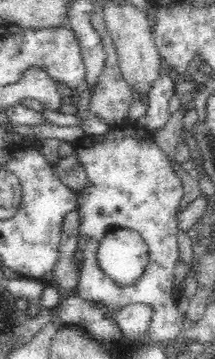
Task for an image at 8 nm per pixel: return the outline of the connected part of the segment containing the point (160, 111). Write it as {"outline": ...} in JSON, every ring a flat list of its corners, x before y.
{"outline":[[164,70,152,83,152,88,146,96,149,108,146,115,137,120,136,126,154,136,158,129,163,128,172,116,168,108,170,97,173,94,175,94,174,81,170,78,170,74]]}

